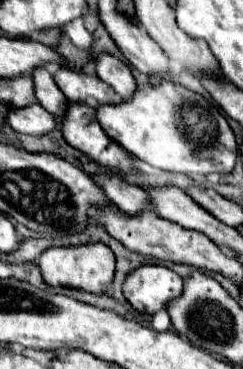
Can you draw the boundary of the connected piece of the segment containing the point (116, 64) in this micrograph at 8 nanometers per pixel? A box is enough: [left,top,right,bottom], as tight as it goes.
[95,54,137,100]

